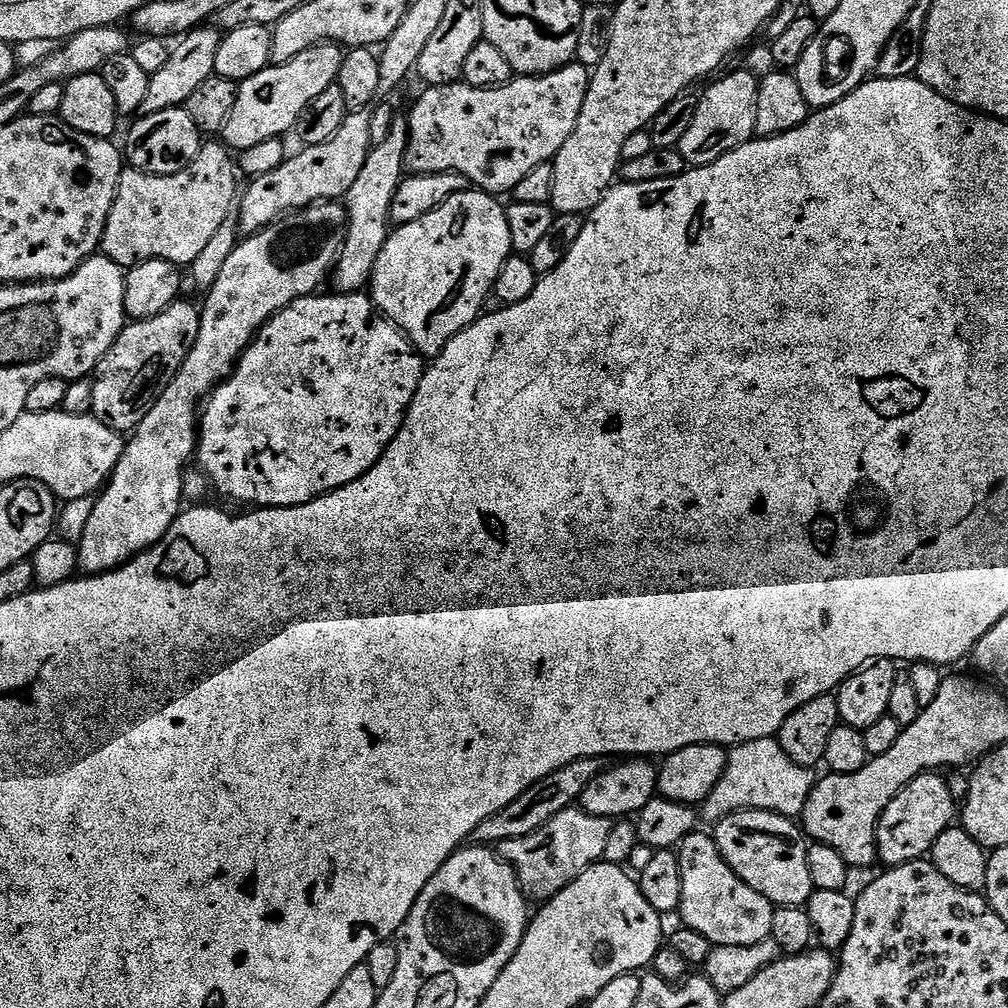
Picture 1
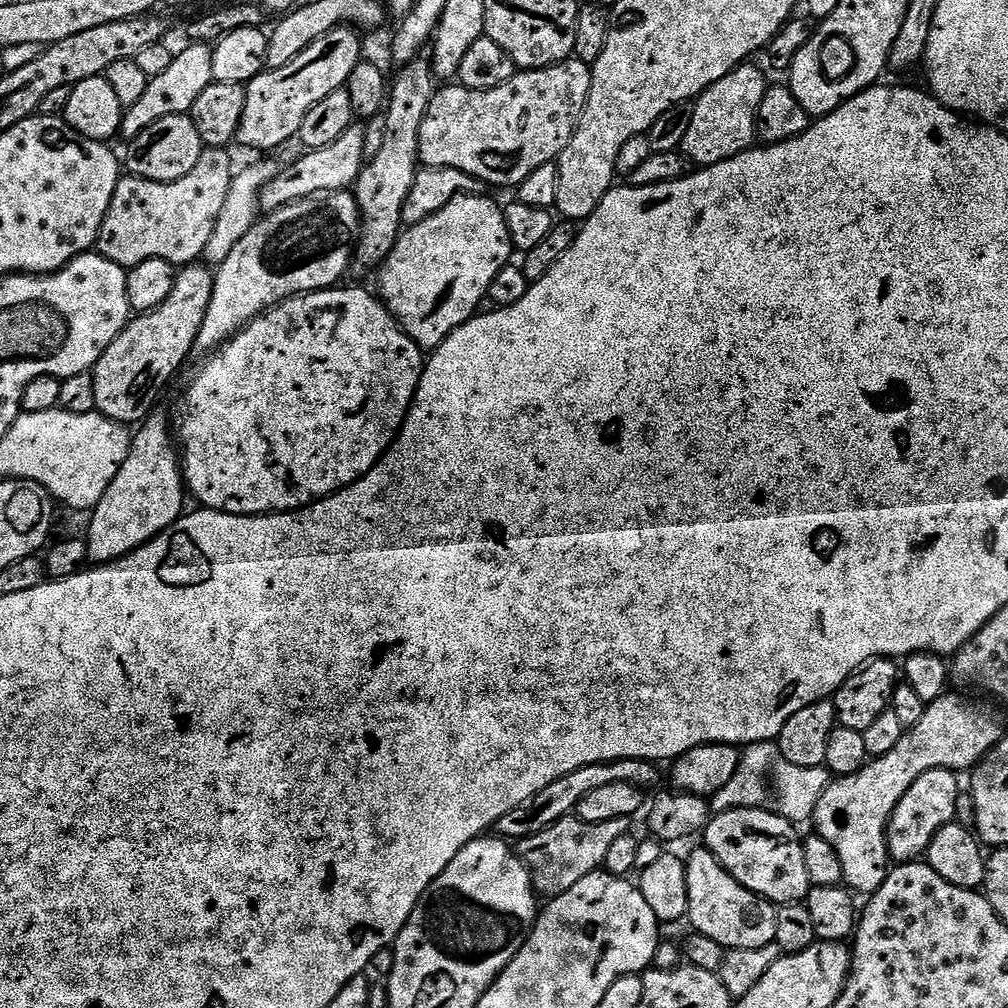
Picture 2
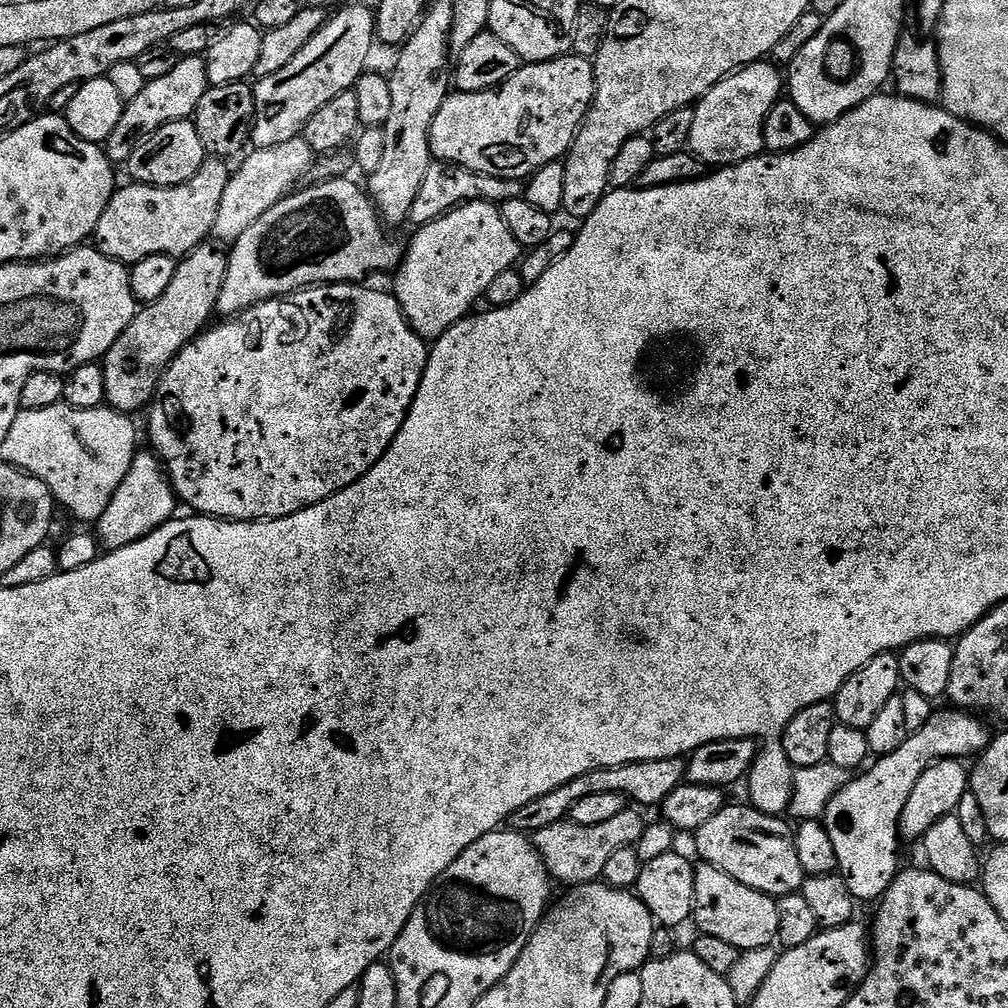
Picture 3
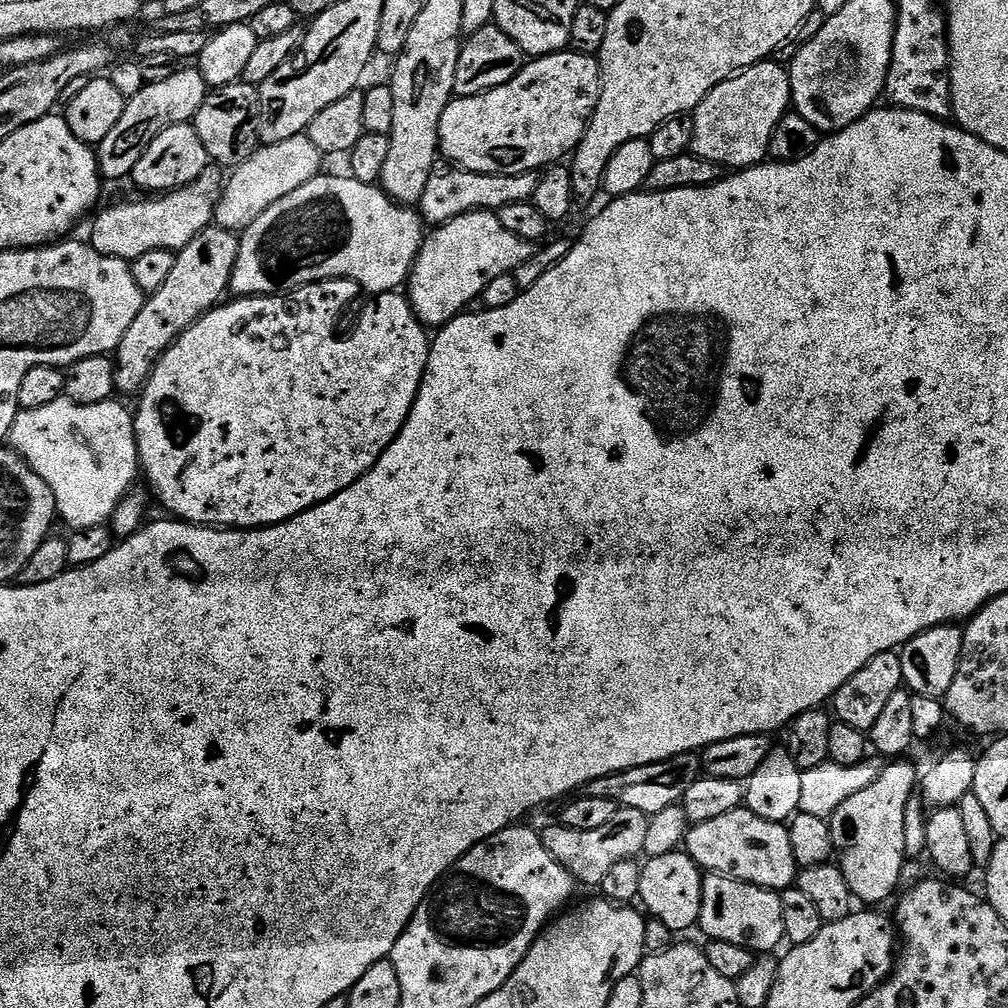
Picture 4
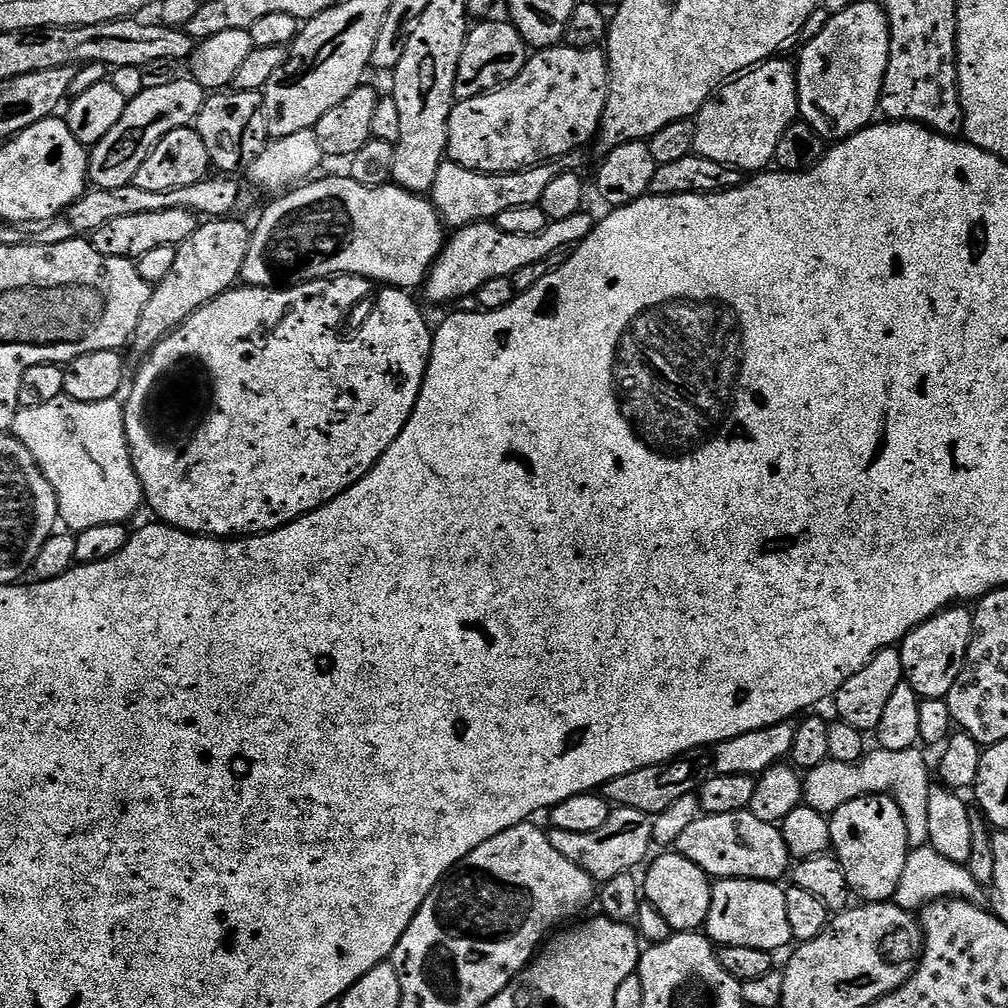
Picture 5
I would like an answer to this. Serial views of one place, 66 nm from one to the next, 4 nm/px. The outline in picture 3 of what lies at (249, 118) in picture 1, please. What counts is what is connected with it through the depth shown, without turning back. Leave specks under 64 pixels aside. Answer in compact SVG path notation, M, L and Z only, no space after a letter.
M360 4L342 8L325 19L318 34L298 50L294 62L282 66L282 70L270 74L270 78L255 81L256 121L252 127L251 143L256 148L282 146L282 142L290 142L301 135L306 122L310 122L310 118L314 118L330 98L338 98L338 94L355 89L357 80L364 75L366 54L371 44L378 40L376 13L371 7L363 8Z

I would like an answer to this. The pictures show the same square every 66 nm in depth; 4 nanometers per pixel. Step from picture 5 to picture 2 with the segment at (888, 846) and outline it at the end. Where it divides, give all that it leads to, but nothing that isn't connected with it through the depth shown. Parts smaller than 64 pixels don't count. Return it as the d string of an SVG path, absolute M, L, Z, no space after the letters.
M942 695L927 705L922 722L907 729L902 742L898 742L890 754L869 759L868 765L858 774L833 779L818 800L815 835L826 838L826 842L838 850L847 887L853 893L871 894L886 882L890 871L888 823L894 814L894 806L902 802L902 794L906 794L926 770L975 769L1000 740L1002 729L990 713L983 712L964 696L952 695Z

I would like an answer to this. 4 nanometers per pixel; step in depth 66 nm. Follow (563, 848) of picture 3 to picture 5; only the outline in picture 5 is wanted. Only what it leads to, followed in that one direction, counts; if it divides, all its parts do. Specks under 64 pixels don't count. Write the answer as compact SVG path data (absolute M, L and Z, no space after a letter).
M613 807L610 818L606 818L606 826L594 830L594 834L570 834L570 830L552 828L547 837L550 846L554 846L554 850L558 850L562 858L576 864L596 882L605 882L618 875L631 873L640 863L643 865L649 859L648 851L653 851L654 848L652 817L642 810L629 808Z

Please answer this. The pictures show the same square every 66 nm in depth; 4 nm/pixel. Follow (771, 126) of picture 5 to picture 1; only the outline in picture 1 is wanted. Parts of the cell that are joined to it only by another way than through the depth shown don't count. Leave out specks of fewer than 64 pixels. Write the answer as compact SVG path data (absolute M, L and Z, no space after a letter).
M732 72L729 76L721 75L721 80L713 79L708 89L696 101L694 119L690 121L690 130L686 130L682 142L678 145L678 150L682 158L694 168L701 168L707 164L713 164L718 158L730 154L739 144L744 144L756 136L756 107L758 106L758 86L760 81L757 73L752 72Z

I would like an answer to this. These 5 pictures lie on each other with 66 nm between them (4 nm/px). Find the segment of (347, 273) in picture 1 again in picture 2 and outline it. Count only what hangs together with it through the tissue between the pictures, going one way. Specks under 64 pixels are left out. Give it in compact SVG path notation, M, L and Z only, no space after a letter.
M419 58L403 65L390 84L390 95L383 113L386 118L386 138L378 154L372 156L360 170L360 176L354 185L354 195L360 206L360 238L356 243L354 257L355 271L368 272L379 269L387 260L398 242L405 227L402 208L406 206L406 196L416 181L416 174L421 167L420 131L422 118L432 97L438 91L438 81L431 63Z

